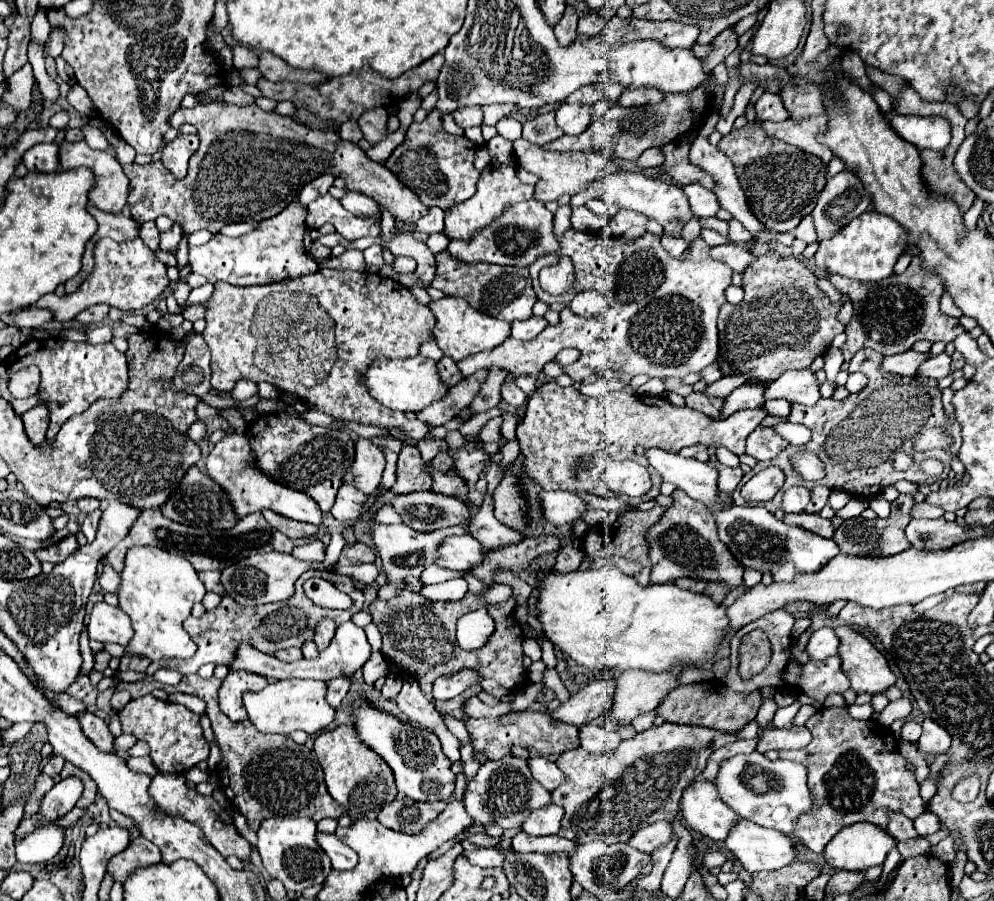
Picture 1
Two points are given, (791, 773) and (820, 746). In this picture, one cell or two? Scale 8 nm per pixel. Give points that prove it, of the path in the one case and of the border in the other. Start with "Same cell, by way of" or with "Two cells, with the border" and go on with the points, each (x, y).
Two cells, with the border (780, 759), (797, 762), (806, 767), (807, 785), (809, 786), (814, 803), (813, 810), (809, 815), (803, 815), (798, 820), (794, 836)

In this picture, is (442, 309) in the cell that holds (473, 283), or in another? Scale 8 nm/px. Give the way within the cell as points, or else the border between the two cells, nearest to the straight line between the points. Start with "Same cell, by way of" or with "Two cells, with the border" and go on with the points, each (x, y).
Two cells, with the border (446, 297), (463, 298), (472, 308), (477, 308), (488, 316), (511, 323)

